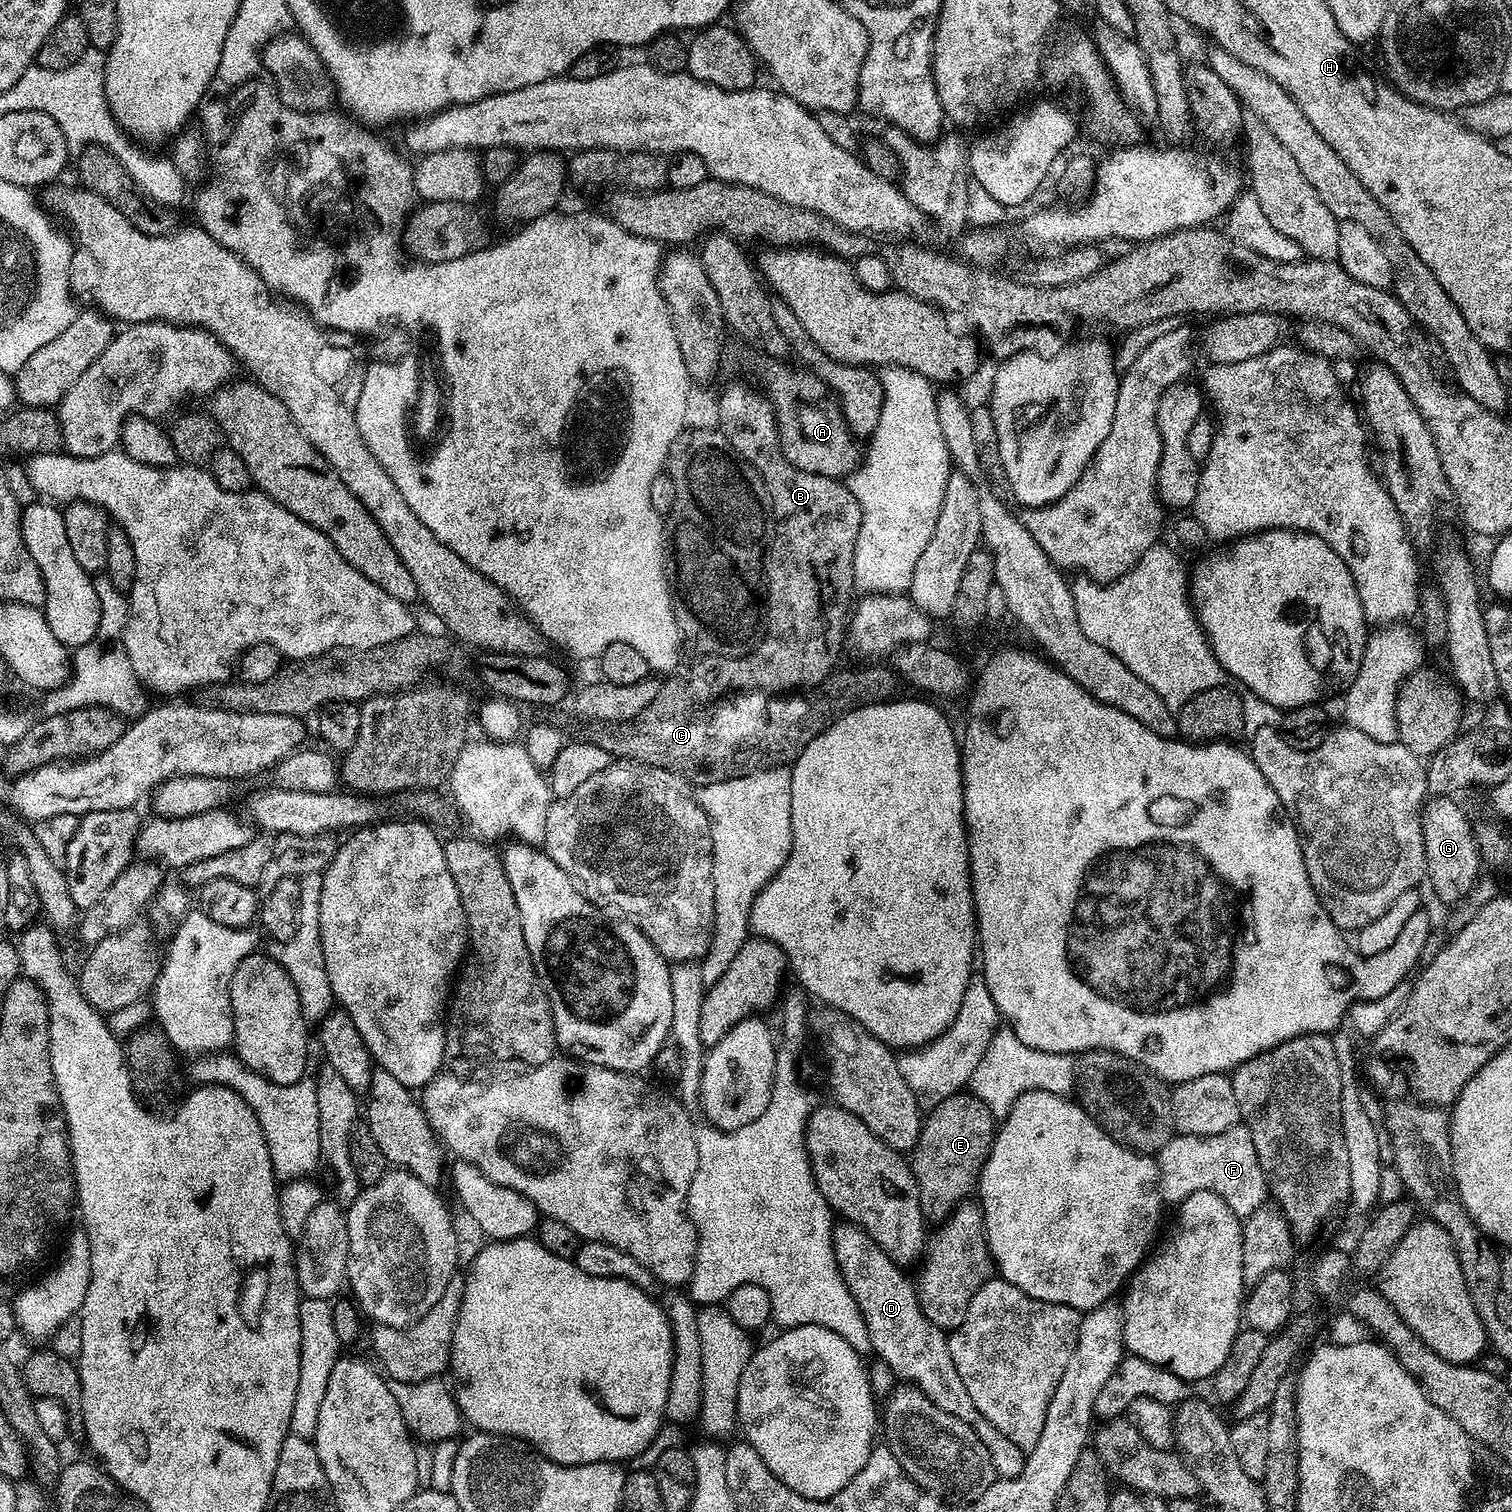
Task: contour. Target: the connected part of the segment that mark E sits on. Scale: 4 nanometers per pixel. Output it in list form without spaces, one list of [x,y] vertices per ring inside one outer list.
[[[968,1090],[958,1091],[938,1102],[938,1106],[923,1117],[920,1137],[910,1153],[910,1163],[925,1221],[947,1221],[957,1204],[973,1195],[997,1127],[997,1117],[993,1116],[986,1102]]]

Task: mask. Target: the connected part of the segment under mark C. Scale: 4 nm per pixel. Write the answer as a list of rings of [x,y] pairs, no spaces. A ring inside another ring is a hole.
[[[880,662],[873,664],[876,664],[873,668],[833,671],[831,676],[824,679],[819,690],[809,691],[807,695],[769,694],[764,690],[748,690],[743,694],[725,695],[711,706],[692,697],[687,683],[680,681],[679,684],[676,680],[670,680],[674,678],[668,678],[661,683],[654,702],[650,702],[650,706],[642,710],[642,714],[638,714],[633,720],[623,720],[621,724],[597,723],[589,727],[592,729],[586,732],[586,738],[594,746],[602,746],[602,750],[609,752],[613,758],[677,772],[693,786],[726,782],[730,778],[742,778],[755,772],[766,772],[770,768],[783,768],[795,762],[804,747],[814,738],[818,738],[818,734],[826,731],[839,716],[862,706],[883,704],[885,700],[893,699],[897,695],[896,687],[902,684],[901,677],[891,667],[884,665],[883,668]]]

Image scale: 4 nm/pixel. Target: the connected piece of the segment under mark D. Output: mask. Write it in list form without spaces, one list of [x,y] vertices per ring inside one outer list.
[[[840,1222],[833,1227],[832,1245],[836,1261],[840,1267],[842,1278],[854,1294],[854,1302],[858,1302],[858,1310],[866,1322],[866,1330],[870,1334],[872,1352],[884,1359],[884,1364],[901,1381],[918,1388],[934,1406],[946,1410],[946,1414],[954,1414],[962,1422],[971,1424],[972,1429],[982,1438],[982,1446],[990,1454],[990,1462],[994,1466],[997,1477],[1009,1480],[1024,1469],[1025,1453],[1002,1430],[998,1430],[974,1406],[970,1394],[958,1378],[958,1370],[954,1370],[954,1358],[950,1358],[950,1346],[945,1329],[934,1326],[930,1318],[920,1309],[920,1297],[917,1289],[904,1277],[905,1269],[894,1263],[884,1251],[862,1230],[858,1224]]]

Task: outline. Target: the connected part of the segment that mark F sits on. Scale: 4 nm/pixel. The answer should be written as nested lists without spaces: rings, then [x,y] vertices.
[[[1242,1122],[1230,1126],[1230,1130],[1222,1130],[1222,1134],[1217,1136],[1173,1135],[1172,1140],[1160,1148],[1156,1164],[1160,1168],[1160,1193],[1168,1206],[1178,1206],[1195,1192],[1213,1192],[1226,1202],[1226,1206],[1230,1206],[1230,1210],[1234,1210],[1236,1216],[1243,1218],[1254,1214],[1254,1210],[1261,1208],[1270,1196],[1268,1178],[1258,1162],[1250,1130]]]

